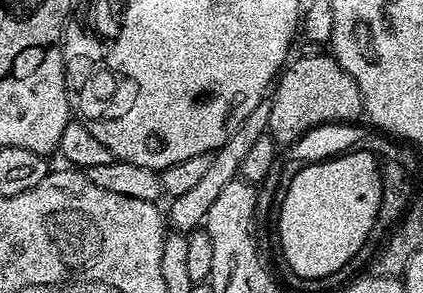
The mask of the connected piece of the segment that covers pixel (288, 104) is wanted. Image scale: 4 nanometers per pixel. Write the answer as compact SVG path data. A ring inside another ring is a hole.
M312 54L297 62L289 61L275 83L268 129L270 137L281 147L291 146L314 126L352 124L359 119L356 117L364 114L364 101L358 92L358 84L336 63L335 58L324 54Z

